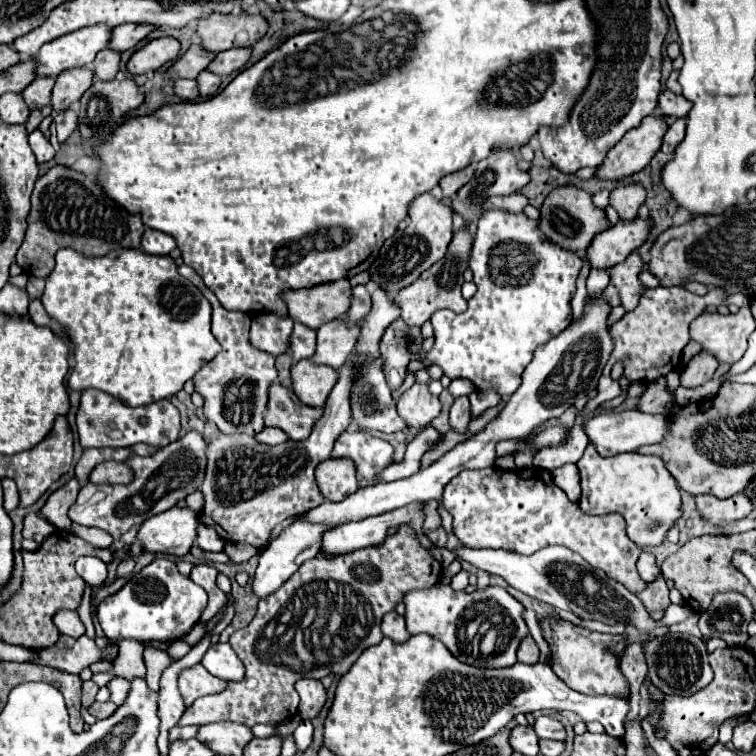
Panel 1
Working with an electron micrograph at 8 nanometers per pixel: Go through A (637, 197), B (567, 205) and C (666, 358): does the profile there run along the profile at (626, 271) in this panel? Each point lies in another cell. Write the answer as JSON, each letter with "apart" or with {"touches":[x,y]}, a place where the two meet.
{"A":"apart","B":"apart","C":{"touches":[638,300]}}

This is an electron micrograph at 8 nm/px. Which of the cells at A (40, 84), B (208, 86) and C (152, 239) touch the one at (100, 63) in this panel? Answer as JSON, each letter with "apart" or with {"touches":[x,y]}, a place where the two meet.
{"A":"apart","B":"apart","C":"apart"}

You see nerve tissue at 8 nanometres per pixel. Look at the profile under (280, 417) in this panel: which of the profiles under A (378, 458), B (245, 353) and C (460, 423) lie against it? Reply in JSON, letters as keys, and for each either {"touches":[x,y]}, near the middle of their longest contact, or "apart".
{"A":"apart","B":{"touches":[267,402]},"C":"apart"}

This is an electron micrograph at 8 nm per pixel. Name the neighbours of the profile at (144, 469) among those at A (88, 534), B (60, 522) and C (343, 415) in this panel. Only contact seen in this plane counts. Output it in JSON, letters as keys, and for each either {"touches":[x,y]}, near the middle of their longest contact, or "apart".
{"A":{"touches":[95,527]},"B":{"touches":[71,506]},"C":{"touches":[206,464]}}

